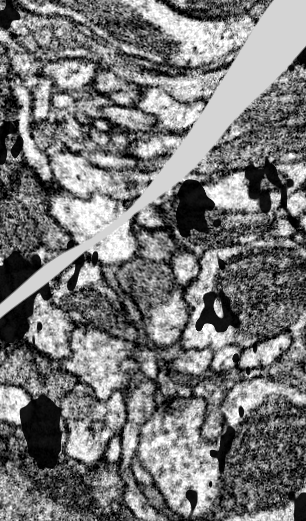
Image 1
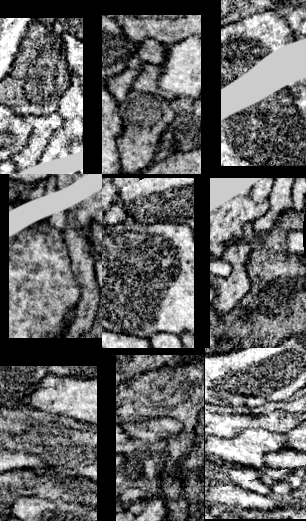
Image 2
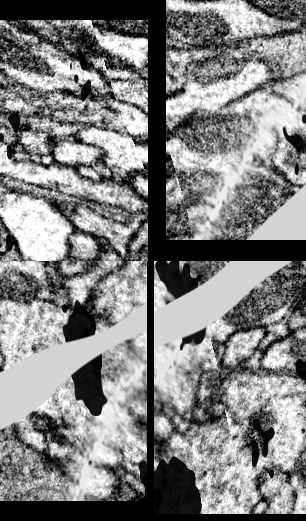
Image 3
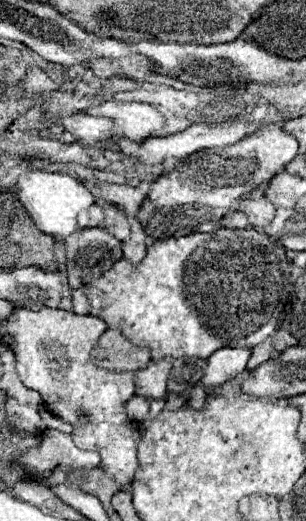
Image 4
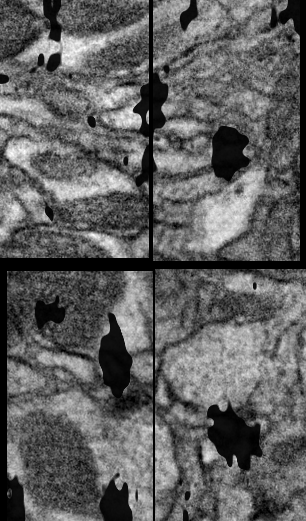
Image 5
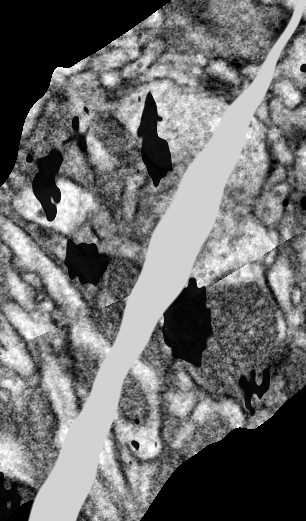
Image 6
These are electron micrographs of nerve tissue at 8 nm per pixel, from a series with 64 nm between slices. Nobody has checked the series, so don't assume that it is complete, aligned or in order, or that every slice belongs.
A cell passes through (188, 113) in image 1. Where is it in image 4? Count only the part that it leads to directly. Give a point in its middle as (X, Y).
(131, 121)

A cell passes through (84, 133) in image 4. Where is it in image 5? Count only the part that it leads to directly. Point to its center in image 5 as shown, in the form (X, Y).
(181, 128)

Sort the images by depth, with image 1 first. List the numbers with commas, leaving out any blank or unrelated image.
1, 2, 5, 6, 3, 4

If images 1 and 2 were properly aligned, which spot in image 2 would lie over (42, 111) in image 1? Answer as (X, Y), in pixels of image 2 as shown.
(140, 470)

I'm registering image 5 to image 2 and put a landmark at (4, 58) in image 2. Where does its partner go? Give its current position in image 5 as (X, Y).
(237, 215)

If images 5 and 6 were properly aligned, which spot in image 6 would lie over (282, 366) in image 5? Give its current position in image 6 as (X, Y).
(152, 83)

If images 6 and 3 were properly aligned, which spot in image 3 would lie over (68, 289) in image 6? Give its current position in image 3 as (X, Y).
(121, 201)

